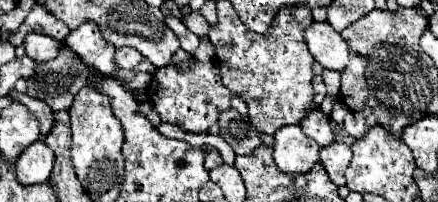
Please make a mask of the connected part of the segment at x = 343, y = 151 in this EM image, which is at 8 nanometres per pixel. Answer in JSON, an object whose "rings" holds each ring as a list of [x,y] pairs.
{"rings":[[[332,142],[330,146],[320,148],[320,162],[324,164],[330,180],[336,186],[344,184],[344,172],[350,166],[350,160],[352,160],[352,150],[342,142]]]}

